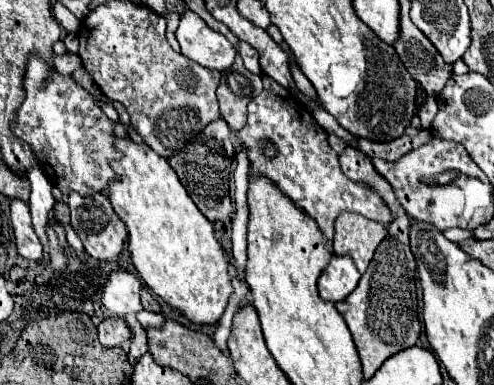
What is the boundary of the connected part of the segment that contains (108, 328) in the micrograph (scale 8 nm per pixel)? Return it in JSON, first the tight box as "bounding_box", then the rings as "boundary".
{"bounding_box":[99,318,131,346],"boundary":[[[105,318],[99,324],[99,342],[103,346],[123,346],[131,340],[131,330],[123,318]]]}

